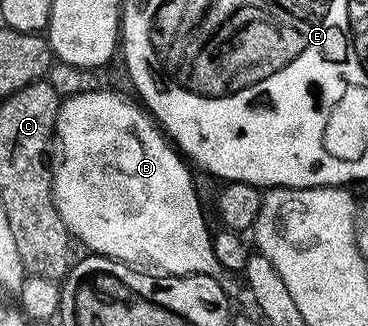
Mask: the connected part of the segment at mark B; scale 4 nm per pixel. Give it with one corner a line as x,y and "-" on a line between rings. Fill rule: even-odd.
102,88
81,92
77,96
69,96
60,101
55,136
58,149
63,149
63,159
60,162
58,159
53,173
55,176
55,203
57,212
61,212
61,220
65,220
68,230
78,241
80,238
88,246
86,249
92,254
104,254
106,258
115,258
118,262
124,262
126,266
133,266
156,276
180,278
186,274
206,274
211,279
217,280
228,301
235,302
242,297
245,298
249,291
242,277
234,270
223,268
218,262
217,256
214,255
213,234
212,231
207,231
207,222
203,219
203,206
199,203
198,196
195,195
195,182
191,179
190,172
187,171
188,163
181,157
180,151
168,141
164,131
156,125
150,113
144,112
138,105
136,106
130,106
121,95
114,94
111,90
102,90

